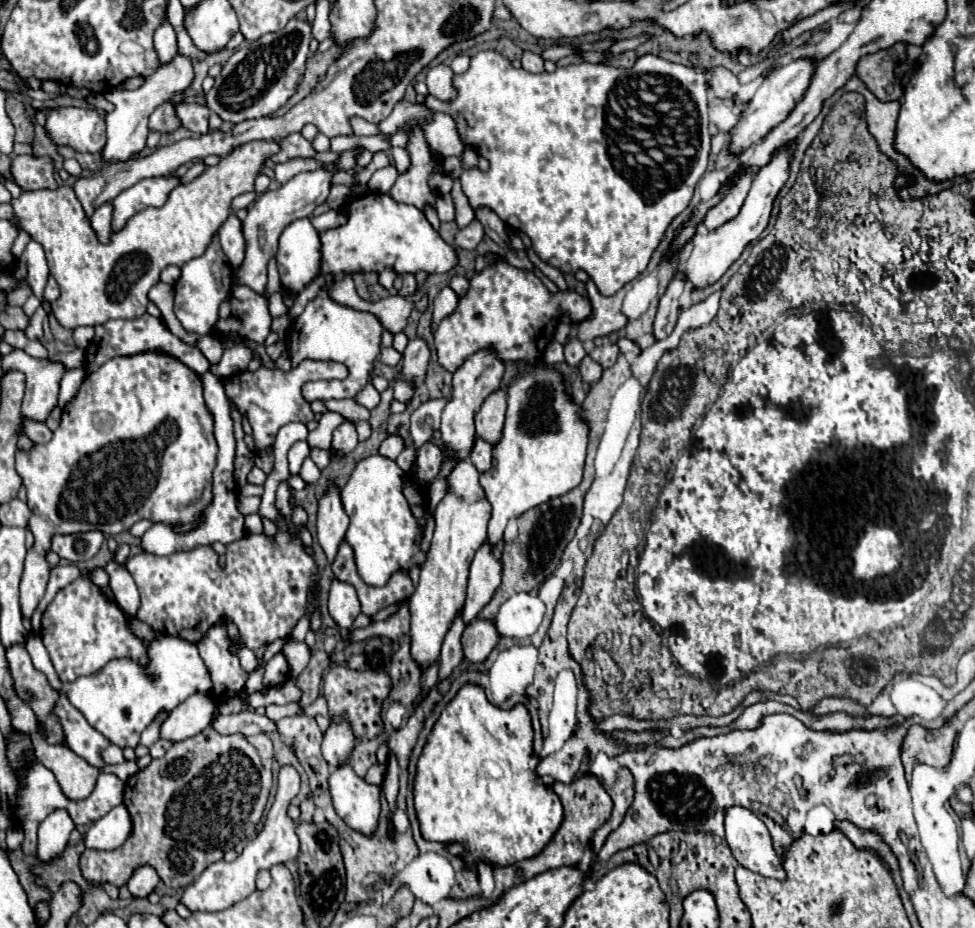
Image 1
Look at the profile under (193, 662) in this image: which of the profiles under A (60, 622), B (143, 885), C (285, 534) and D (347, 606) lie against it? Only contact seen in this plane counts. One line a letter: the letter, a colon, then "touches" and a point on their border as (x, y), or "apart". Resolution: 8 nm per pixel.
A: touches (90, 673)
B: apart
C: touches (179, 637)
D: apart

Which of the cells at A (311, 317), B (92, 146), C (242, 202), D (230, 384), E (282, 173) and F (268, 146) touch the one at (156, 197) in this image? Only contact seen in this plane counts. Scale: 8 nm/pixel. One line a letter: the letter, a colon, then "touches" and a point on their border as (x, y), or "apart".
A: apart
B: apart
C: apart
D: apart
E: apart
F: touches (147, 207)

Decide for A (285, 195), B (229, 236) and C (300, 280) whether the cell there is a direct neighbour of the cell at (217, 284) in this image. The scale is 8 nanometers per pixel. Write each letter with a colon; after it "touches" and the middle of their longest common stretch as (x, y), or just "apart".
A: touches (232, 276)
B: touches (223, 251)
C: apart

